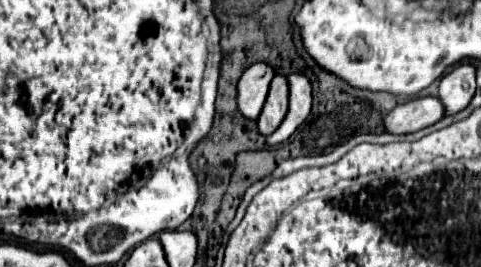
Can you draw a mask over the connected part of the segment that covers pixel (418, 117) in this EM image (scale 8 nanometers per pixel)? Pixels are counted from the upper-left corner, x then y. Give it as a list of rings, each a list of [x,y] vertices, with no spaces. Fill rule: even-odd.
[[[439,96],[413,98],[389,112],[389,116],[385,118],[385,128],[387,132],[393,132],[393,134],[417,132],[421,128],[435,124],[443,116],[445,116],[445,106],[439,100]]]

